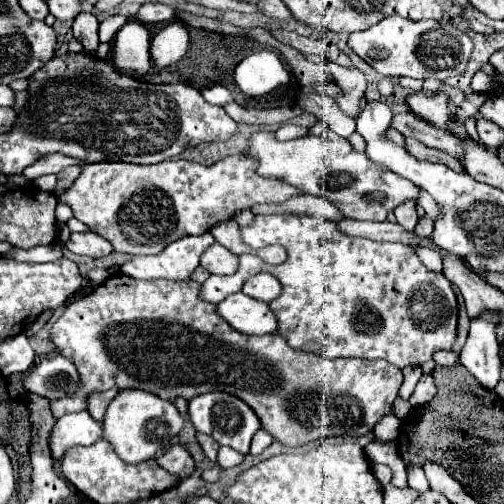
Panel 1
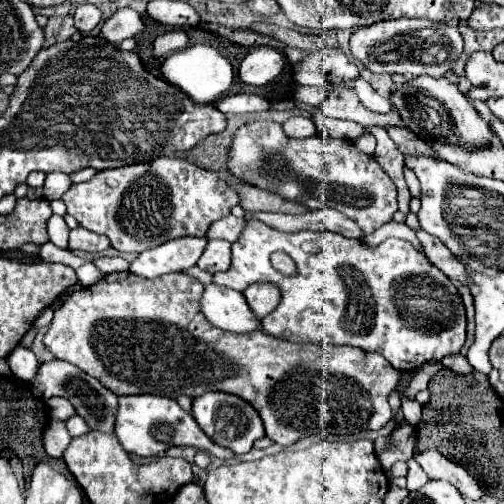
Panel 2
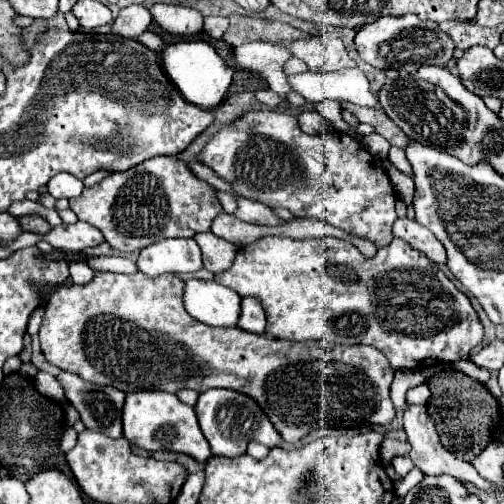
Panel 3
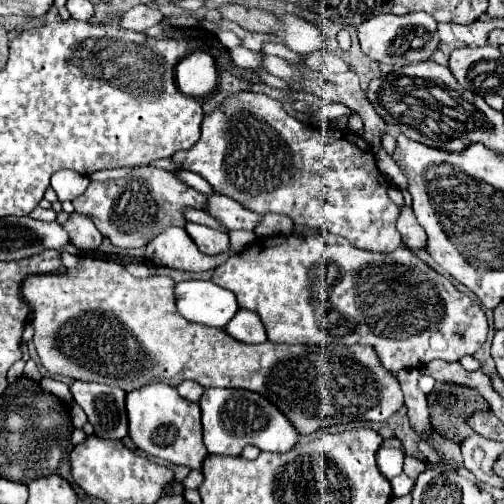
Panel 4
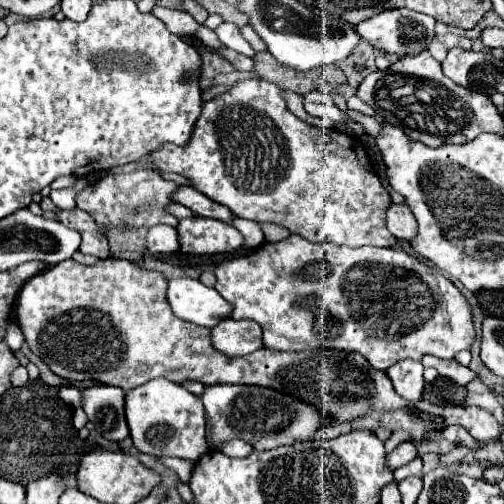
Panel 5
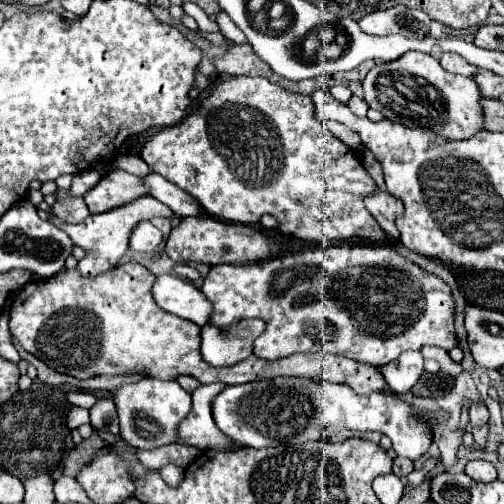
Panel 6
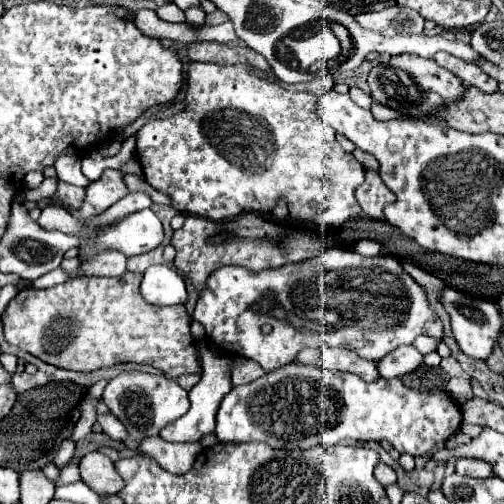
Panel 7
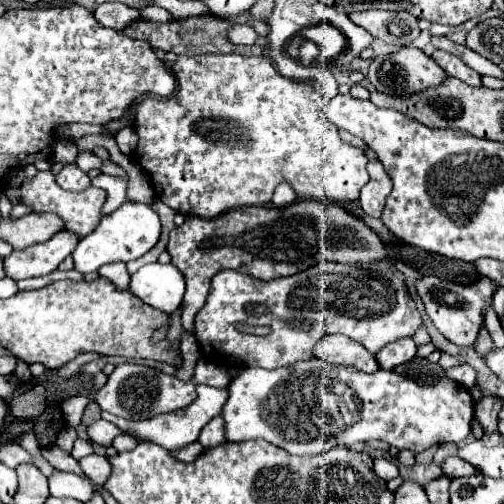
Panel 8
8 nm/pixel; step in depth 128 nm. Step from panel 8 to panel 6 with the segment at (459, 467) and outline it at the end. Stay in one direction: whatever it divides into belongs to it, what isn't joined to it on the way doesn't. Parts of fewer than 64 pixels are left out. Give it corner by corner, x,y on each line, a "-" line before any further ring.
472,460
466,466
466,474
476,482
492,482
496,480
496,466
486,460

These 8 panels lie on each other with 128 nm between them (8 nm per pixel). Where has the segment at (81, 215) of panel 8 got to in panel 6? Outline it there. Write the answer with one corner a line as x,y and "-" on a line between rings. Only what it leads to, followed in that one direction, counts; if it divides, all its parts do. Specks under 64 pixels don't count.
114,168
84,196
84,202
92,214
102,214
146,196
146,190
144,178

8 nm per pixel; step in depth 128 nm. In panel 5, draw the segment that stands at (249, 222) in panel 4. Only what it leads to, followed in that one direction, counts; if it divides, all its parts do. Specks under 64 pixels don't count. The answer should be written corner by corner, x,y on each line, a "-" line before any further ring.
180,186
176,190
176,194
174,194
174,202
180,202
180,204
188,206
198,216
216,218
216,220
222,220
222,222
232,222
236,218
230,208
226,208
224,204
218,204
218,202
210,200
208,196
204,196
202,192
198,192
192,186

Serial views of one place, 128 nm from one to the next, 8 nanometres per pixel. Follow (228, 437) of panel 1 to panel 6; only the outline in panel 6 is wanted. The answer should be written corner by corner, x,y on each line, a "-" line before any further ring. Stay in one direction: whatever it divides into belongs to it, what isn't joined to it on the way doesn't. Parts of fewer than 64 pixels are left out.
274,378
226,386
220,396
212,400
212,414
218,428
240,446
266,448
280,444
300,444
324,438
324,428
350,430
378,430
392,440
398,456
416,460
428,452
432,444
434,426
422,420
406,402
390,392
376,392
372,396
356,396
344,384
320,384
318,380
302,378

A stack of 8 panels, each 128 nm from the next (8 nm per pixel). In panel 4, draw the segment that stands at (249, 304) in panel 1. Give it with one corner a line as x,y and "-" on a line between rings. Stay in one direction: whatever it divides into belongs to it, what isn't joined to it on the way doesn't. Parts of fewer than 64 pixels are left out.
188,280
176,284
178,312
190,322
224,328
238,312
236,296
206,280

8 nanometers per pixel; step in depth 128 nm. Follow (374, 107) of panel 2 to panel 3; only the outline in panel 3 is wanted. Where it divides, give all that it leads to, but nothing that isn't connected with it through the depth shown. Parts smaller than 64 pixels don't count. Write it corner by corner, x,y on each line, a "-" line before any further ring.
360,68
336,70
330,74
304,72
288,76
288,82
308,102
322,102
330,98
336,102
352,102
358,106
378,106
378,98
370,90
368,78

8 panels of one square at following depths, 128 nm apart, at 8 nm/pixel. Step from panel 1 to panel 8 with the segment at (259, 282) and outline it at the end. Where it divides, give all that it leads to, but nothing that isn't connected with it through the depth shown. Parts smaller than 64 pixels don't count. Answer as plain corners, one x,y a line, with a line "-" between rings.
200,384
200,386
196,386
196,392
198,392
198,396
196,396
196,400
190,406
186,406
186,408
182,408
178,412
156,416
156,418
140,422
140,424
132,424
132,422
128,422
124,418
118,418
118,416
110,414
110,412
102,412
102,418
108,420
108,422
112,422
112,424
116,424
124,432
130,432
130,434
142,438
142,440
150,440
150,442
166,448
166,450
176,450
176,448
182,448
186,444
196,442
200,430
208,424
208,420
212,420
214,416
220,414
220,410
222,410
222,406
224,406
224,402
228,398
228,390
226,388
214,388
214,386

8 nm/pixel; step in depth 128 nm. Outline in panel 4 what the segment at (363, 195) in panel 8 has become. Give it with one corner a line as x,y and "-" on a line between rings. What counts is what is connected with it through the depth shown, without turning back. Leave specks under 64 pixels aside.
404,206
400,212
400,218
396,222
396,230
402,236
402,244
414,250
426,250
426,232
416,222
416,216
410,206

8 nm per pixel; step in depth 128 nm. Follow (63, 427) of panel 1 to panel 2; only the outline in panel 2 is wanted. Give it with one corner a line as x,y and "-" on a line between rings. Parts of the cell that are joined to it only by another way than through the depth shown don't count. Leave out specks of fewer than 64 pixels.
74,414
72,418
66,420
66,428
68,428
68,432
70,432
72,438
78,438
78,436
84,436
84,434
90,432
90,426
88,426
88,424
84,422
84,418
78,416
78,414

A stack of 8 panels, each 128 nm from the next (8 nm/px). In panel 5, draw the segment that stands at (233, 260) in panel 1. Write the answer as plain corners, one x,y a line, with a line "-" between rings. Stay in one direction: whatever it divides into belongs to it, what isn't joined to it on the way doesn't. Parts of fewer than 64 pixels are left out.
200,216
180,220
178,236
180,236
180,252
196,256
234,252
244,242
242,236
234,232
232,224

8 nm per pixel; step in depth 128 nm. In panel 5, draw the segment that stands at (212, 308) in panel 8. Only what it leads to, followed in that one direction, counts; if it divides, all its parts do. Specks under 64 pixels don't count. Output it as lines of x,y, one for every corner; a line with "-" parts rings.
290,234
286,240
276,242
276,244
264,244
260,246
256,252
252,254
244,254
244,256
236,256
230,260
220,262
214,268
214,276
216,276
216,284
214,288
234,306
232,310
232,318
252,318
254,322
258,322
262,326
264,332
264,346
272,348
272,350
286,350
286,352
296,352
296,350
312,350
312,348
330,348
330,350
358,350
366,356
366,360
378,368
378,370
388,370
390,366
402,362
402,360
422,360
422,356
430,354
436,358
454,358
458,352
462,350
470,350
474,340
476,340
476,330
474,330
474,316
472,316
472,308
468,304
468,300
462,296
462,292
448,280
444,278
438,270
426,266
424,262
420,262
418,258
402,252
402,250
394,250
394,248
376,248
376,246
364,246
364,248
350,248
350,246
340,246
334,242
310,242
304,240
302,236

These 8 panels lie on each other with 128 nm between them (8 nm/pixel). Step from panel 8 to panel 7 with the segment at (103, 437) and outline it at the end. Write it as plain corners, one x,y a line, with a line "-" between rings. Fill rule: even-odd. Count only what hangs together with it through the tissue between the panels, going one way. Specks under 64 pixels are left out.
108,412
108,414
98,414
96,420
98,420
98,424
102,426
104,434
108,434
108,436
114,438
114,440
126,440
128,432
126,432
124,424
120,424
120,420
118,420
112,412
-
152,438
152,440
144,440
140,450
150,454
164,470
172,474
184,474
192,468
202,446
200,442
170,444
170,442
164,442
162,438

